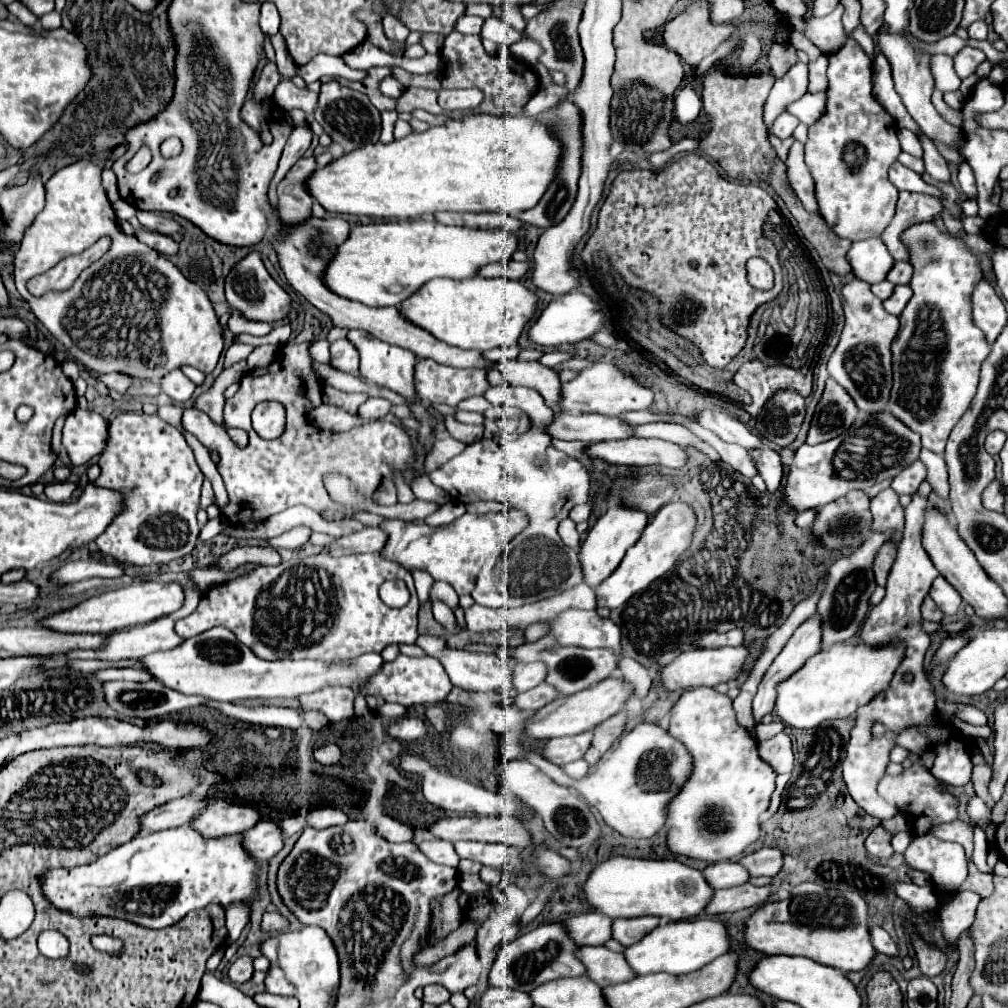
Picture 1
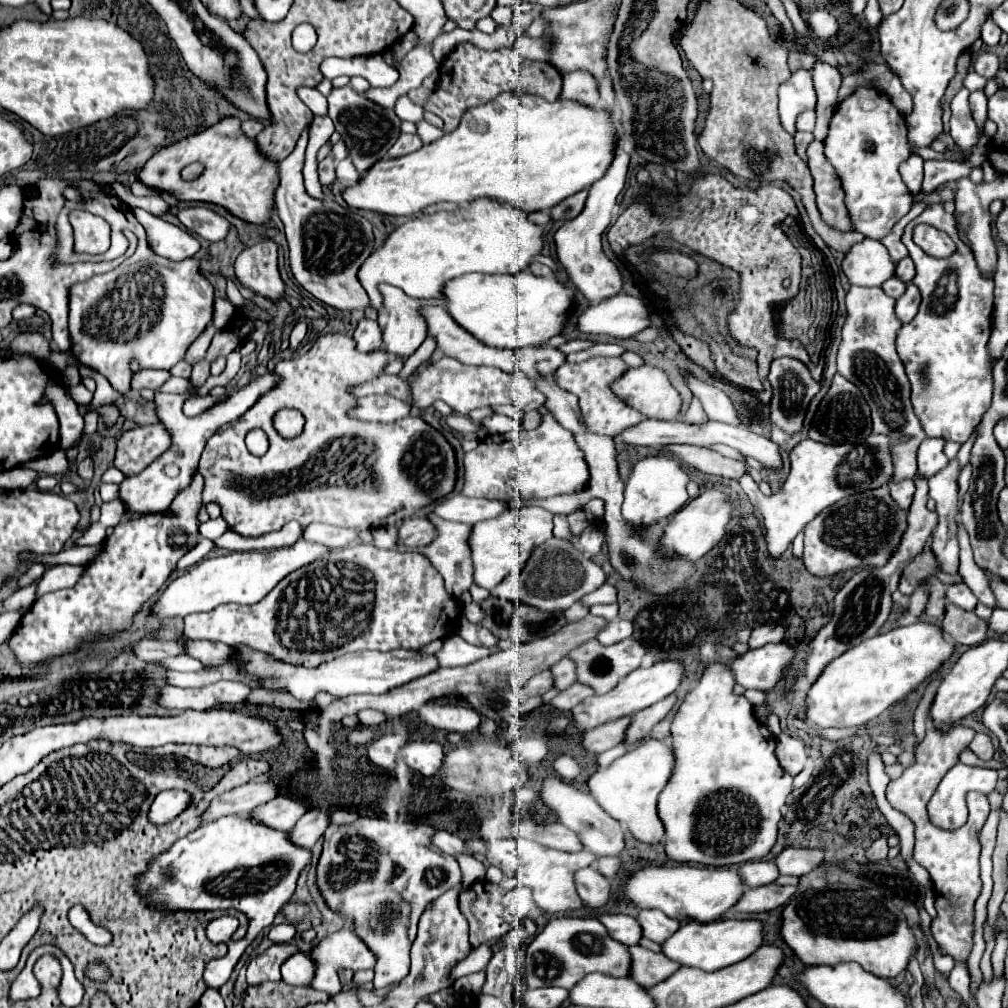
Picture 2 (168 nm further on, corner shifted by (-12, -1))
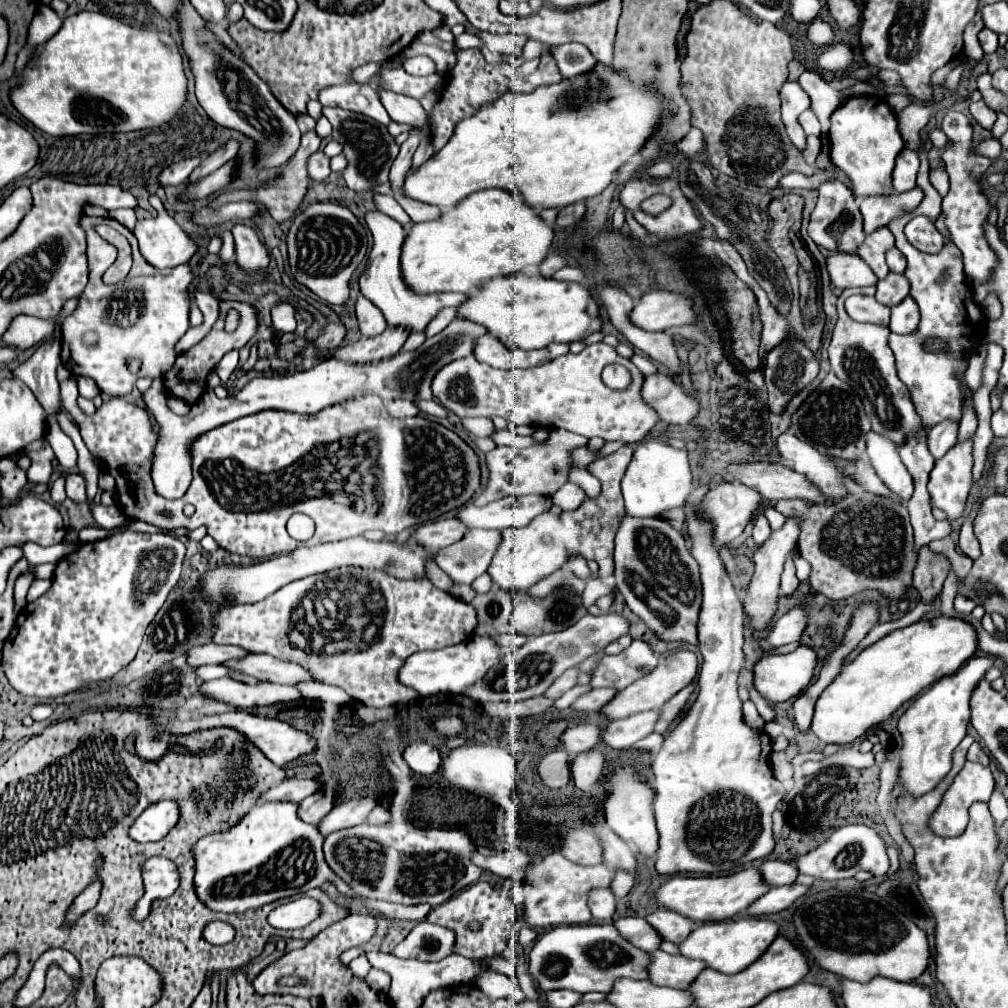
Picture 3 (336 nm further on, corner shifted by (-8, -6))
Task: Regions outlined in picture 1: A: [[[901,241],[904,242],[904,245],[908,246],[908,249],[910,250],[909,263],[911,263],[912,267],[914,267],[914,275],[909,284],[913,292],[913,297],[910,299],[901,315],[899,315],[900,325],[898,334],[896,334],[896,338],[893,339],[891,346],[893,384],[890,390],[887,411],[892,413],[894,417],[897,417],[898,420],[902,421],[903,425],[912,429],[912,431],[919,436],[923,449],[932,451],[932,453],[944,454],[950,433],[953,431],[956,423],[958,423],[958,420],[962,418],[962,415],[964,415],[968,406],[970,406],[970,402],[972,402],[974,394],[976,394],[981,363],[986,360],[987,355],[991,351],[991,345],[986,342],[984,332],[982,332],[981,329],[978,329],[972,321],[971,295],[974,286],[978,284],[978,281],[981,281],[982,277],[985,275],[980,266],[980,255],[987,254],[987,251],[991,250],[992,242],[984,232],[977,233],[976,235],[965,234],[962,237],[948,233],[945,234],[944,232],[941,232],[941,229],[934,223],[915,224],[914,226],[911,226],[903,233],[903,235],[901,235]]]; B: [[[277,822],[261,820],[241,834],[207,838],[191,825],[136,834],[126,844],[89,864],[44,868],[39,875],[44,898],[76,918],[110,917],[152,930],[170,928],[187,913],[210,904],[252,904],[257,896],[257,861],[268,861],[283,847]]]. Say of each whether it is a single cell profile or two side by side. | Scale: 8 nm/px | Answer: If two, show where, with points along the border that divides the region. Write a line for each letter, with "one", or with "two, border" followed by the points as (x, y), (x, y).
A: one
B: two, border (241, 834), (241, 846), (256, 861)

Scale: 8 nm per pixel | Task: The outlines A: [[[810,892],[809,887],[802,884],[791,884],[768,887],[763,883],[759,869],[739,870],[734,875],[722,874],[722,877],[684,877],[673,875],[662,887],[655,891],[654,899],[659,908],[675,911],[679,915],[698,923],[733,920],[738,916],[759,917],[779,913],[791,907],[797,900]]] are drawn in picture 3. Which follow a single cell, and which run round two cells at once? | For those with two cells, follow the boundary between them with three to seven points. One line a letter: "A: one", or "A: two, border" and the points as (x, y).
A: two, border (771, 888), (758, 896), (746, 908), (745, 913)

